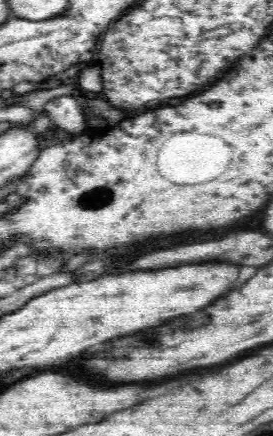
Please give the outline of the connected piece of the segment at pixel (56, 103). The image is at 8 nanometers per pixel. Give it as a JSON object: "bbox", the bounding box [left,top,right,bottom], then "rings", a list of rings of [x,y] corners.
{"bbox":[46,95,88,135],"rings":[[[62,95],[51,99],[48,101],[46,109],[57,128],[72,135],[88,131],[83,109],[71,95]]]}

